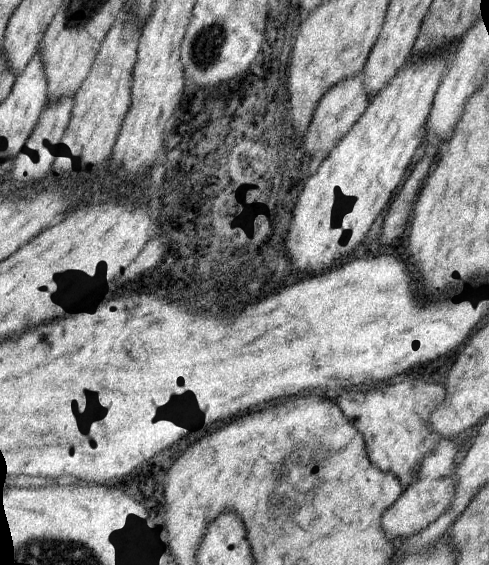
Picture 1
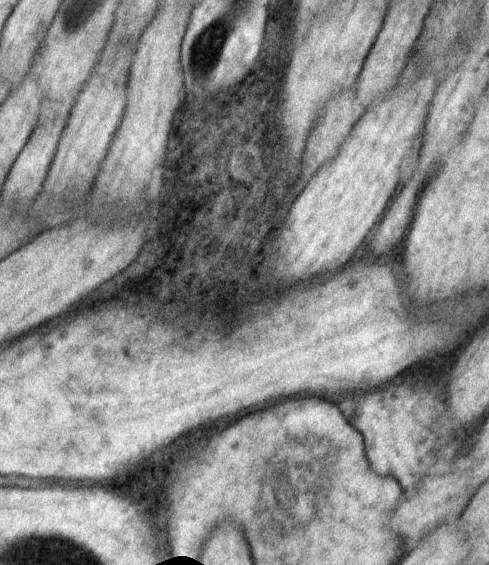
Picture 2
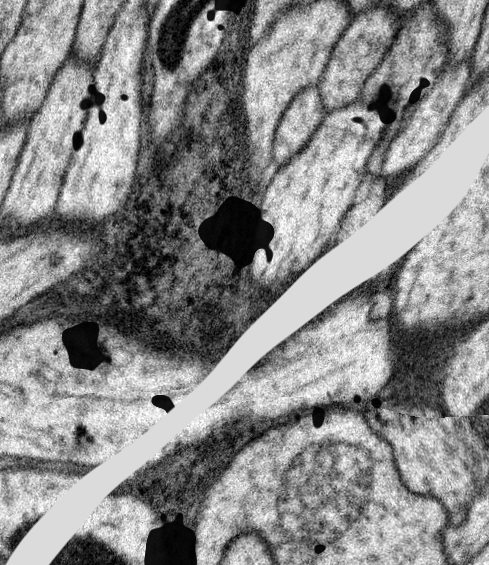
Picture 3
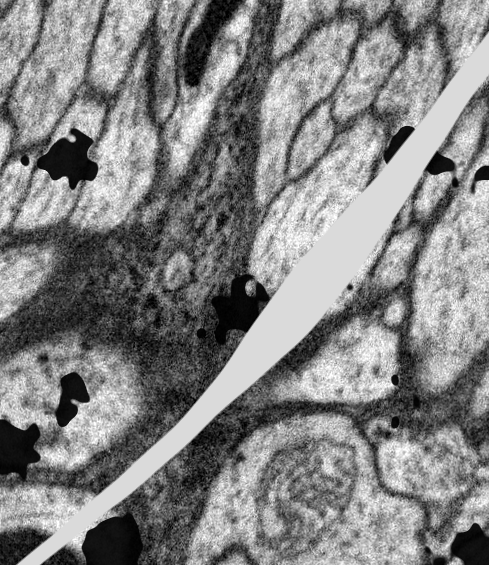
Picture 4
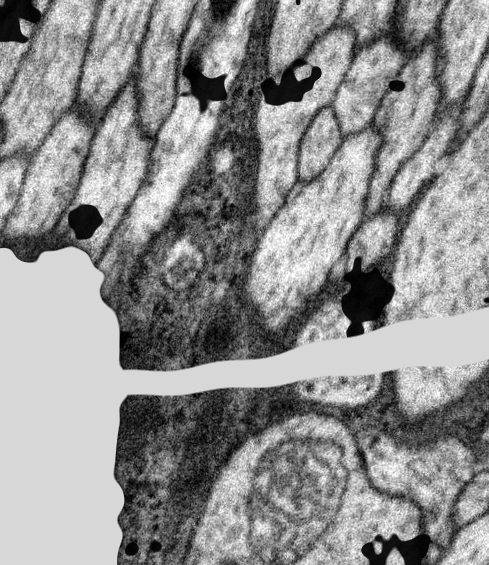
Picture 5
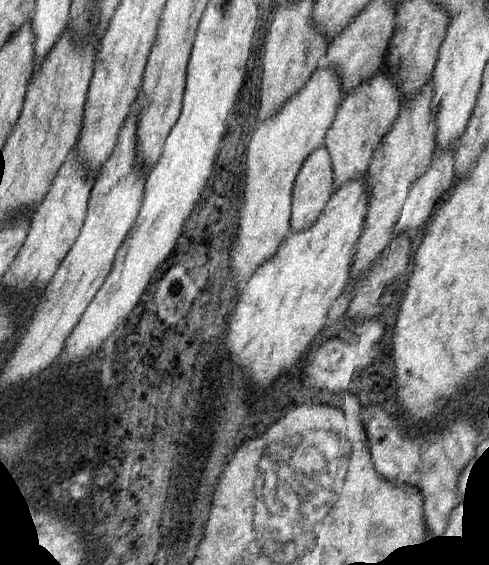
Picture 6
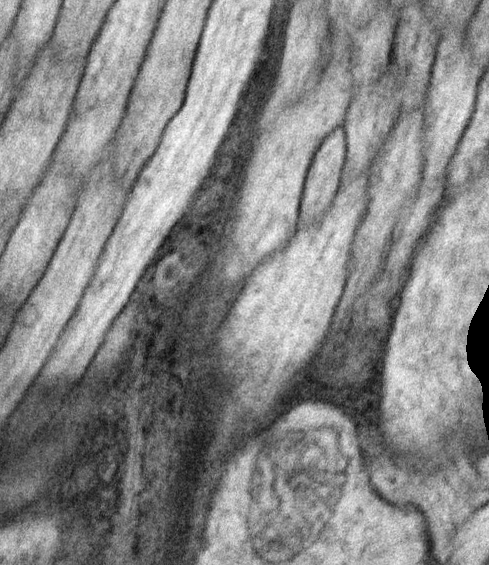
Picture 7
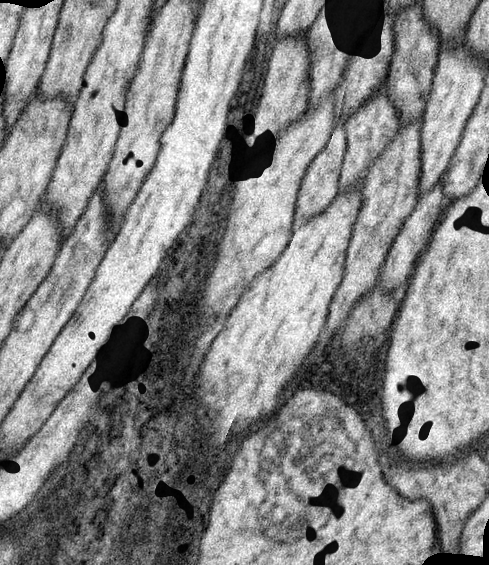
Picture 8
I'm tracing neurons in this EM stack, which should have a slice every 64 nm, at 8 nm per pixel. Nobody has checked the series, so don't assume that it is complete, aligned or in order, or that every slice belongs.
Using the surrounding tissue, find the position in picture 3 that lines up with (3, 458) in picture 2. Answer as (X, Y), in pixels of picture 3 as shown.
(15, 442)

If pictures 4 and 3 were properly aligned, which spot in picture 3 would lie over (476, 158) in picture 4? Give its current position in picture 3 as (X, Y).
(437, 148)

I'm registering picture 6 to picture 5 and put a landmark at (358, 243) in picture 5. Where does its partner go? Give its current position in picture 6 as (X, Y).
(362, 276)

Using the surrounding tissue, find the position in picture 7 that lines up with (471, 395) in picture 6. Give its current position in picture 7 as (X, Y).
(460, 414)

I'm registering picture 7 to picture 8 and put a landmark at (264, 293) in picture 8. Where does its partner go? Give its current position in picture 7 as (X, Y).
(269, 287)

